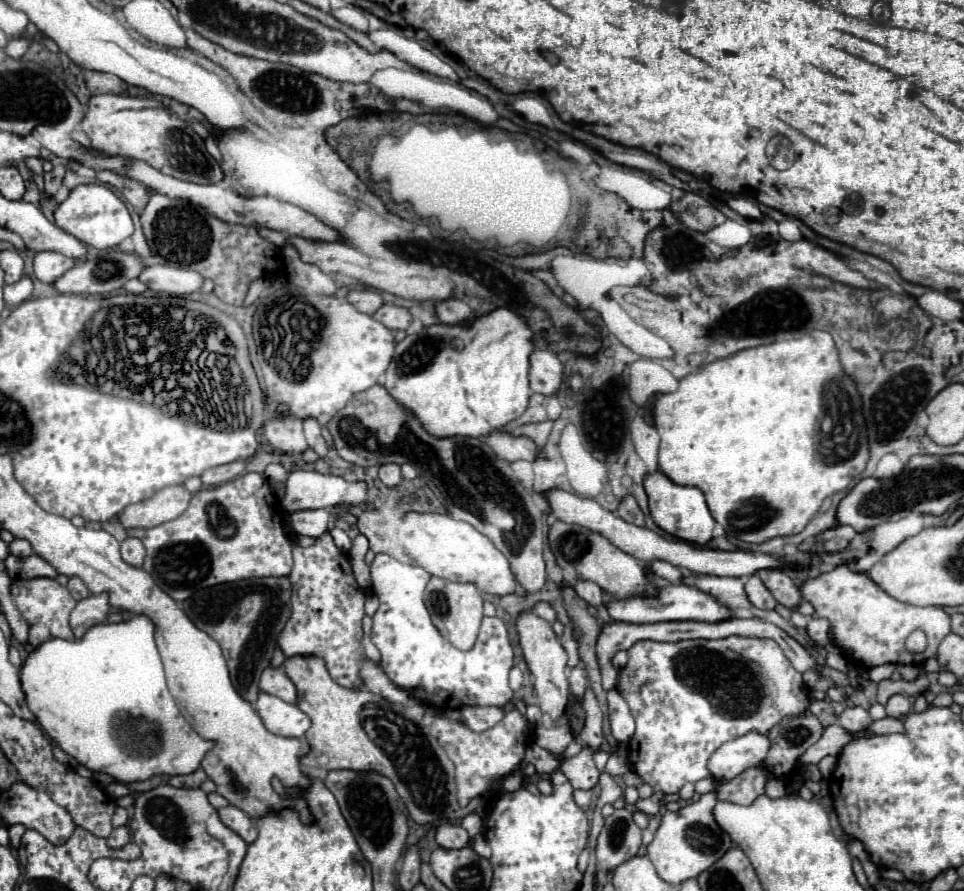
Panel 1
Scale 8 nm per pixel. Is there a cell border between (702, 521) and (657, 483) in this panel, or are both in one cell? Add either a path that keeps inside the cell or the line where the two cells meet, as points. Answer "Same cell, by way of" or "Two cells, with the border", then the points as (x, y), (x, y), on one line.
Same cell, by way of (691, 519), (685, 512), (675, 509)

